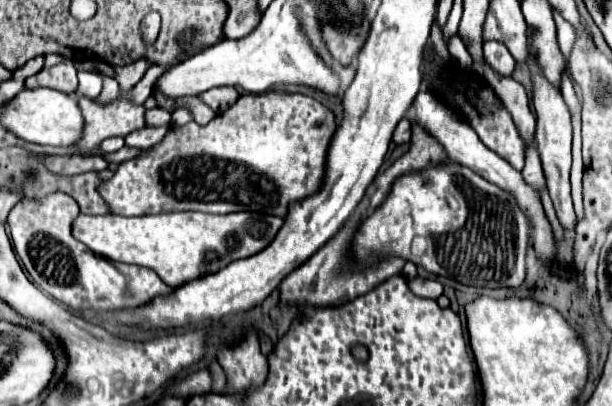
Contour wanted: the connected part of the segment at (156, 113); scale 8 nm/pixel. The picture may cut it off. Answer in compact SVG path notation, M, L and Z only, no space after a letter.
M154 107L146 113L146 123L150 127L160 127L160 125L168 125L170 123L170 113L166 109L160 109L160 107Z

